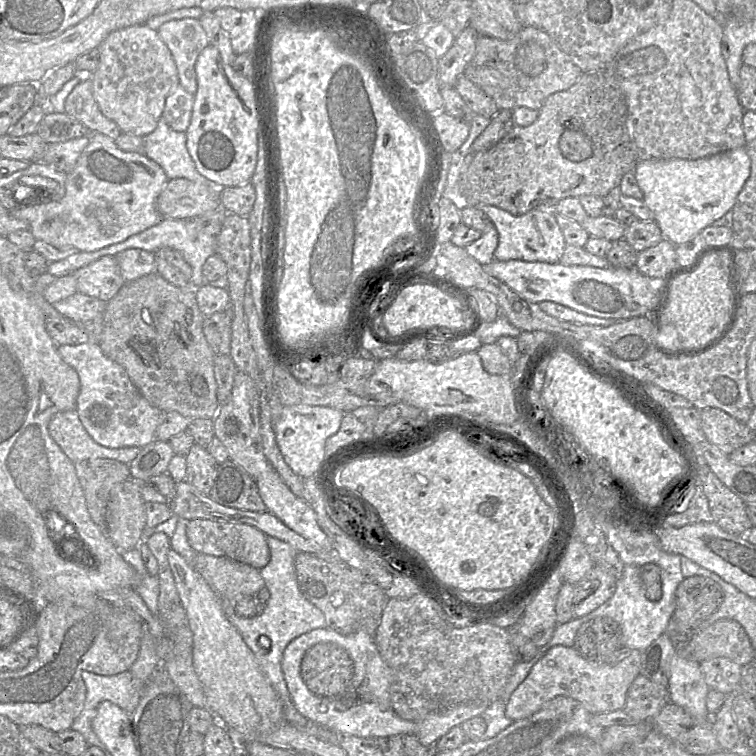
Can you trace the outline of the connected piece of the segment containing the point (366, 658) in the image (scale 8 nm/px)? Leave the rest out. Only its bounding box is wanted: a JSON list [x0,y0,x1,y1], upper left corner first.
[282,627,417,738]

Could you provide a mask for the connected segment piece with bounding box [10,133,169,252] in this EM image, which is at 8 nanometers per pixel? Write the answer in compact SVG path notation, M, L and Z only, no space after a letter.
M90 133L89 143L83 152L80 154L75 167L67 173L65 195L60 200L52 200L53 197L45 197L32 205L22 204L21 206L10 210L10 214L17 219L27 221L30 224L29 231L33 234L36 240L42 240L56 248L60 249L70 249L75 248L80 252L94 252L105 248L107 246L117 244L125 241L132 235L143 232L144 230L151 228L158 224L164 217L160 214L156 207L156 201L164 187L166 186L169 179L163 168L156 162L150 160L142 152L125 152L121 150L115 140L101 133Z

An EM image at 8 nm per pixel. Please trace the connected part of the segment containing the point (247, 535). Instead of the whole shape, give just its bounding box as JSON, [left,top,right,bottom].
[186,518,270,569]

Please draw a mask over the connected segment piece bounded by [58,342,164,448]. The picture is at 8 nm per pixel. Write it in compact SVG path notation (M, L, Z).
M97 342L59 345L58 353L79 376L80 391L75 410L94 441L107 448L142 448L155 440L164 413L140 394L126 370L109 359Z

